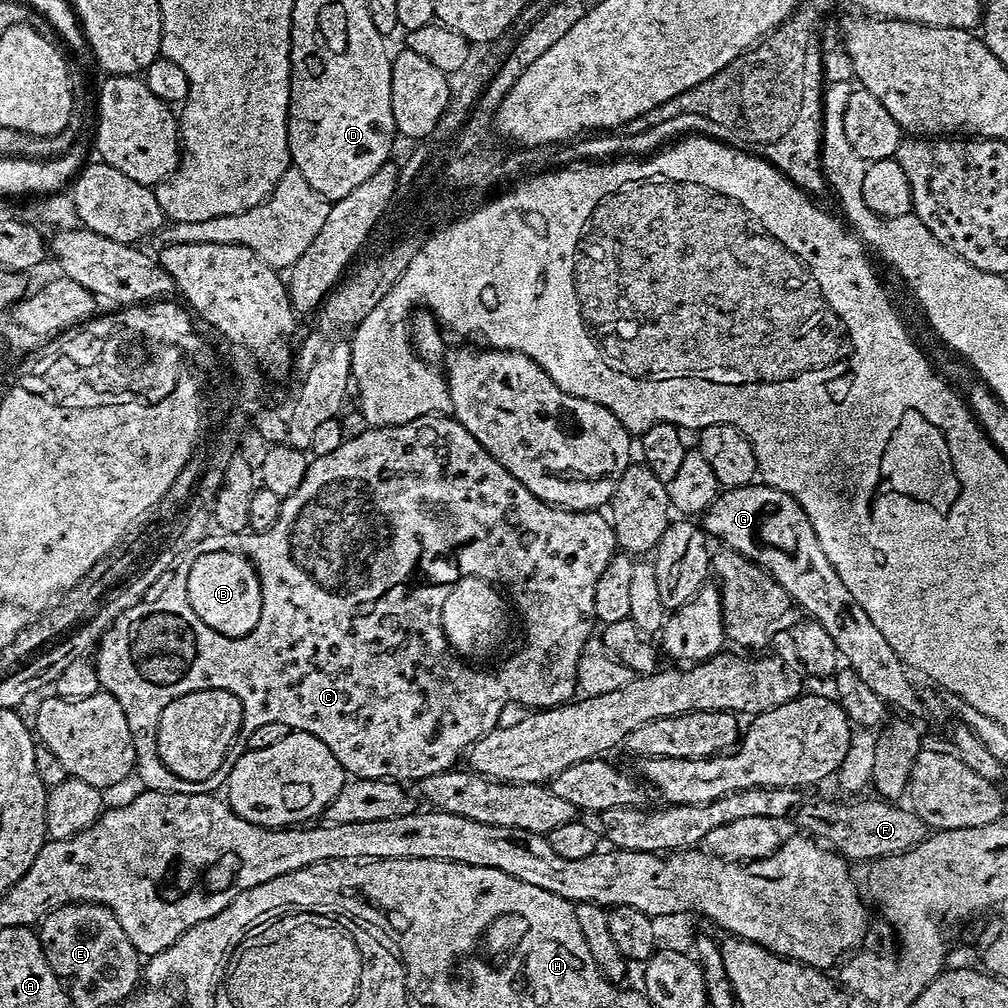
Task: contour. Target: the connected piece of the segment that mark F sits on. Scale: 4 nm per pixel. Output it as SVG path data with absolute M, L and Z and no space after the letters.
M879 798L858 802L838 802L836 800L812 800L801 803L795 809L794 817L805 833L827 842L845 860L871 862L884 856L897 856L921 844L930 834L927 824L911 808L883 801Z

